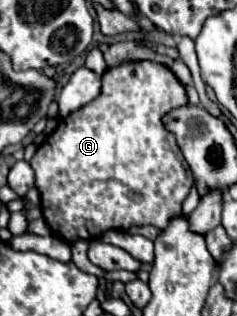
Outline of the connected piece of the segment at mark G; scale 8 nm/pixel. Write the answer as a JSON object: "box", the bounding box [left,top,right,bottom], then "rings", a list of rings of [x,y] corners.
{"box":[30,61,194,243],"rings":[[[128,61],[102,75],[102,93],[66,119],[58,121],[56,131],[36,149],[30,165],[36,173],[40,207],[44,221],[54,237],[74,243],[78,239],[98,239],[110,229],[128,231],[130,227],[154,225],[166,229],[172,217],[180,215],[182,201],[188,197],[194,179],[174,141],[162,125],[164,113],[186,105],[184,85],[172,71],[156,61]]]}

